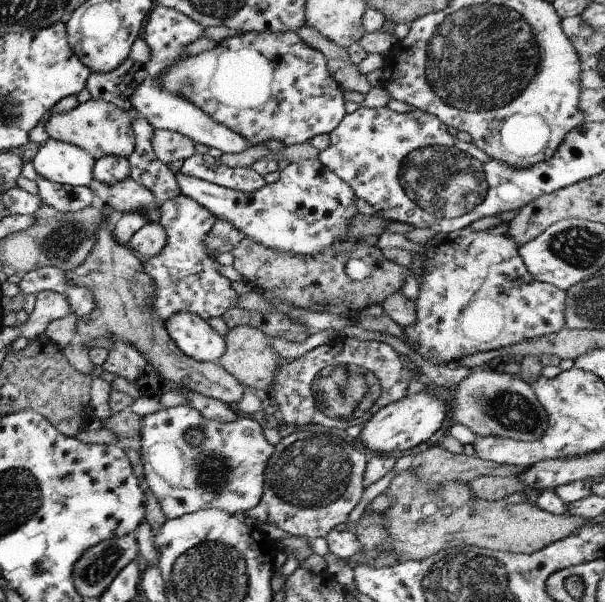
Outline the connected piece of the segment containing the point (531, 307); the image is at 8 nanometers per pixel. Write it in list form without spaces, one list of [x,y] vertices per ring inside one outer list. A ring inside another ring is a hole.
[[[504,222],[484,231],[464,227],[446,234],[436,232],[425,243],[420,243],[420,247],[426,249],[426,257],[422,257],[424,265],[415,274],[418,279],[418,296],[414,301],[416,321],[402,330],[404,343],[428,363],[452,365],[467,355],[500,347],[507,349],[521,341],[556,333],[565,326],[566,293],[546,282],[532,279],[507,231],[508,223]]]

